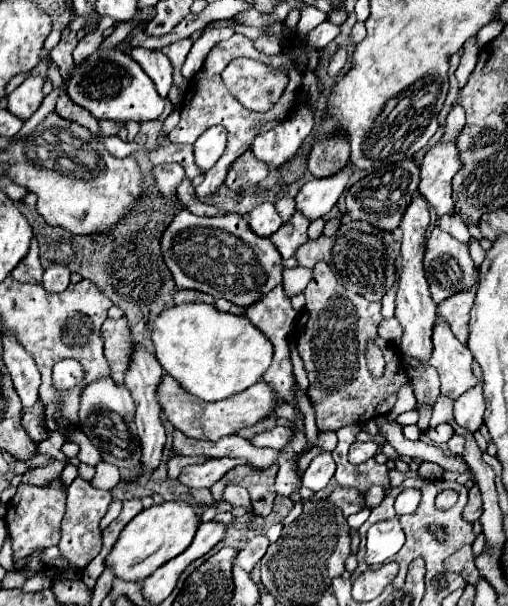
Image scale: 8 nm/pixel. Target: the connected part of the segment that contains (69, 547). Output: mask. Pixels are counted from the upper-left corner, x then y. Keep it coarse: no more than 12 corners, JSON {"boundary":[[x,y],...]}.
{"boundary":[[76,477],[66,491],[60,557],[84,571],[100,553],[112,493]]}

